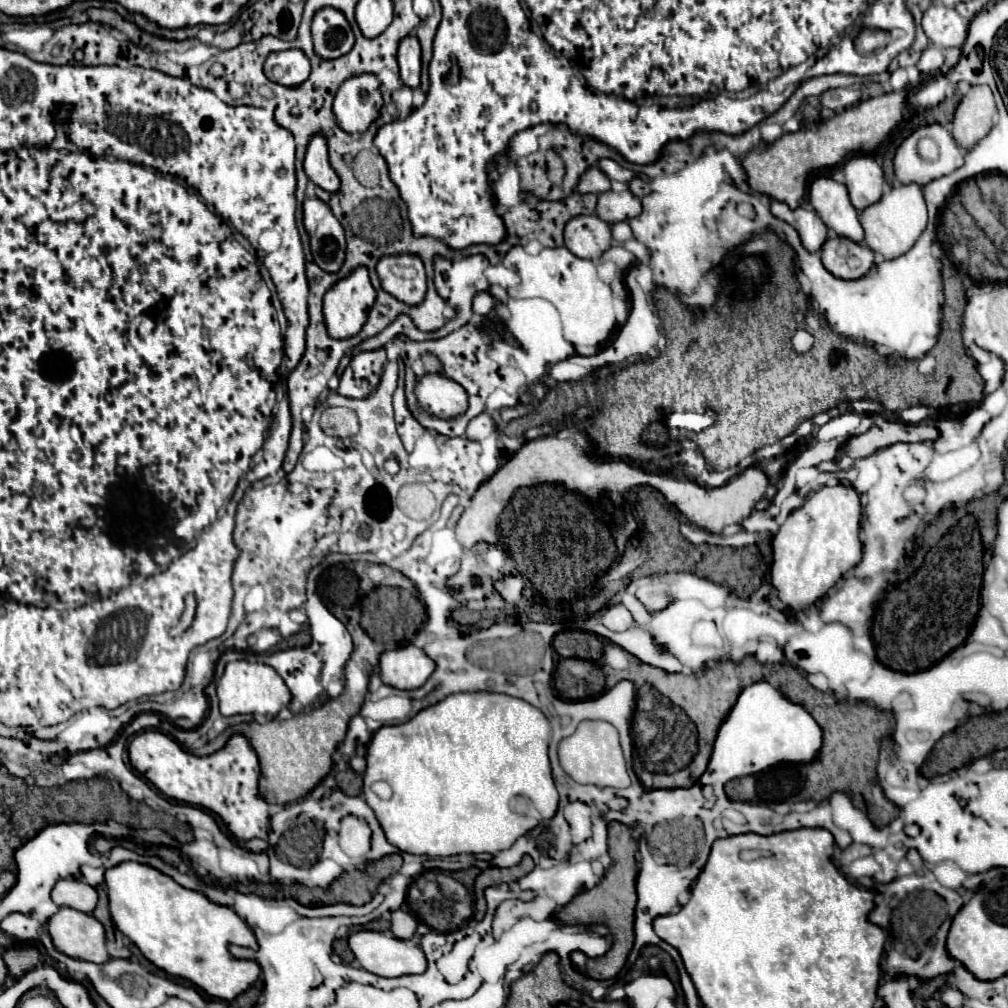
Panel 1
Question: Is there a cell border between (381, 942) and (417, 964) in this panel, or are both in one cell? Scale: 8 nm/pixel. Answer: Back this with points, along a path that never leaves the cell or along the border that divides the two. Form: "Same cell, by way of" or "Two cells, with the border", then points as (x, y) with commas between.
Same cell, by way of (399, 953)

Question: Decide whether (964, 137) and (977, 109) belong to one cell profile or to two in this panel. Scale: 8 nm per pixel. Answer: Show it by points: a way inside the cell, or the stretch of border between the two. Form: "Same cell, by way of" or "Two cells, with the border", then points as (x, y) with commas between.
Same cell, by way of (972, 124)

